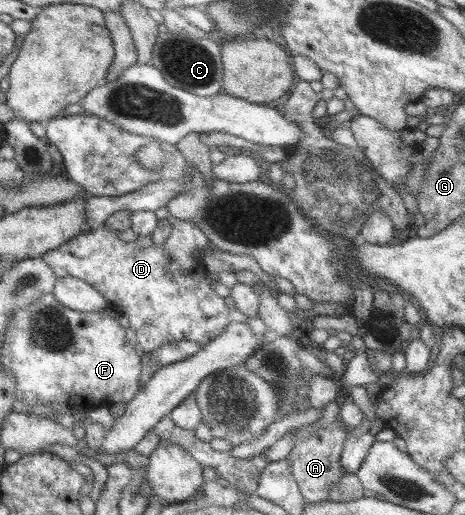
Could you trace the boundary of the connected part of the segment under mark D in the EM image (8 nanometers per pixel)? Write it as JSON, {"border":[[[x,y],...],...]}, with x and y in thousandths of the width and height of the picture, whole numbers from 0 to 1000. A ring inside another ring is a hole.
{"border":[[[368,419],[357,425],[368,450],[346,478],[325,472],[320,480],[299,480],[290,468],[265,470],[252,462],[249,447],[222,435],[148,464],[88,497],[120,540],[148,536],[204,559],[232,586],[232,602],[273,621],[273,637],[290,645],[286,670],[299,687],[320,685],[363,664],[406,662],[426,670],[445,668],[449,660],[471,652],[492,629],[492,600],[480,588],[480,577],[458,567],[434,507],[415,497],[415,489],[447,482],[454,470],[419,435]]]}

